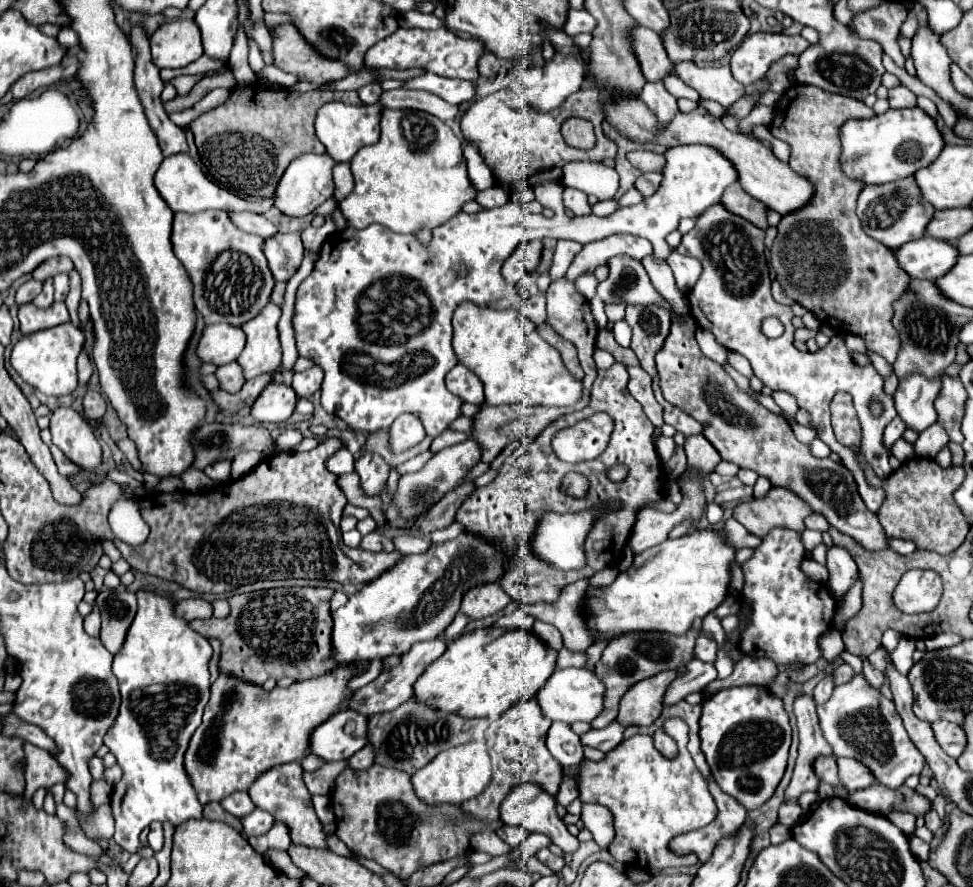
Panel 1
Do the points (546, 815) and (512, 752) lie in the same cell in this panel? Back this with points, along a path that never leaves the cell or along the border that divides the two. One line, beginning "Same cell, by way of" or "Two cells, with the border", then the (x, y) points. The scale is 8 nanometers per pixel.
Two cells, with the border (501, 820), (500, 806), (502, 802), (505, 801), (506, 796), (515, 787), (521, 786), (523, 783), (534, 783), (555, 797)

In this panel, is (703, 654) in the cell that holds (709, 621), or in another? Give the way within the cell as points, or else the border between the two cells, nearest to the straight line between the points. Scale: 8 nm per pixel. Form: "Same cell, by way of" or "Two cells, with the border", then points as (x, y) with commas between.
Two cells, with the border (701, 631), (713, 637), (713, 639), (716, 640), (716, 642), (718, 643), (719, 649)

